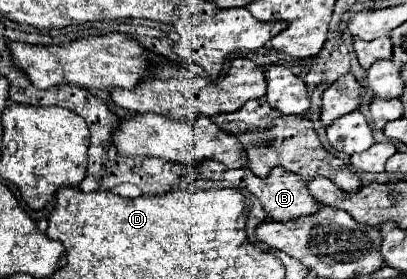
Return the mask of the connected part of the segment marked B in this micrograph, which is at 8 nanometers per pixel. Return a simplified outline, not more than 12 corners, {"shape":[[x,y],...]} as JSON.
{"shape":[[198,165],[202,179],[228,181],[256,195],[274,221],[318,211],[306,181],[282,167],[250,169]]}

